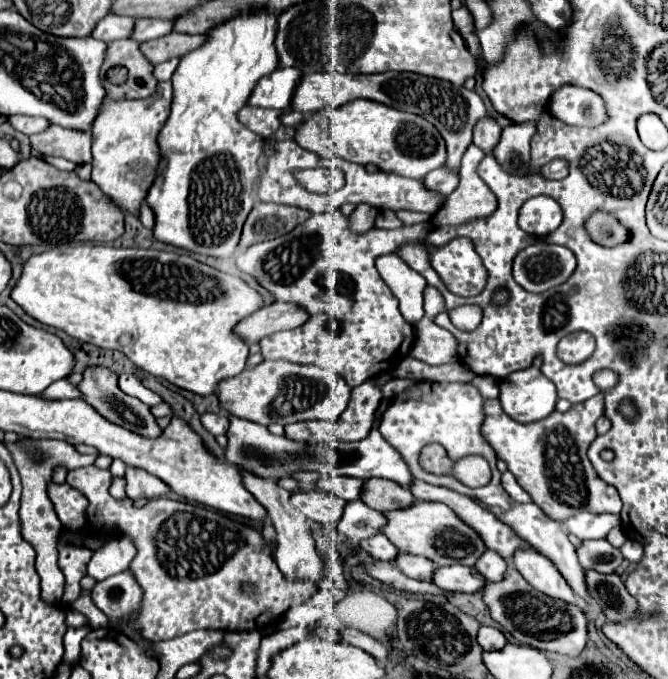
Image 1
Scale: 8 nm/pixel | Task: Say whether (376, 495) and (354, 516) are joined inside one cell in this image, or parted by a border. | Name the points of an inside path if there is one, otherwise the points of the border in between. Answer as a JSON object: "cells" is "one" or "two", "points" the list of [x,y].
{"cells":"two","points":[[360,500],[363,500],[368,506],[371,506],[373,509],[378,509],[385,513]]}

